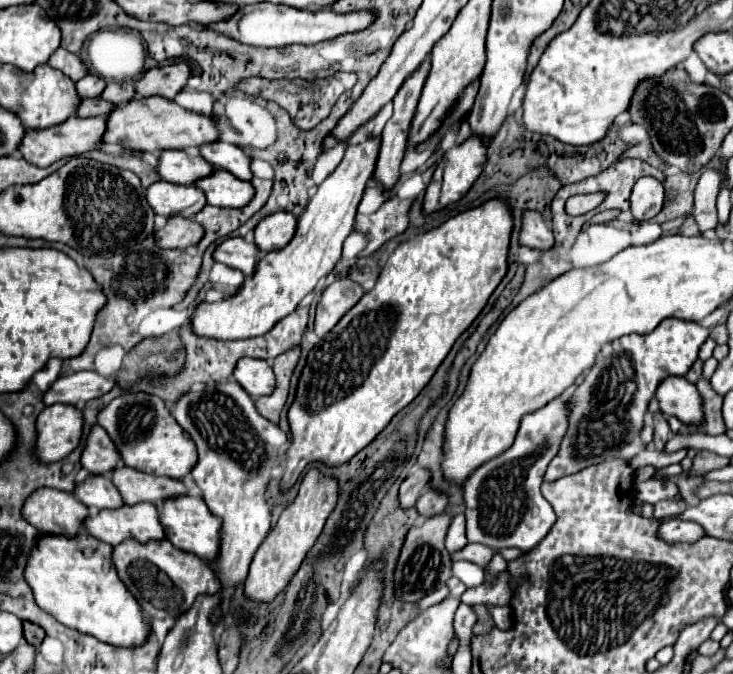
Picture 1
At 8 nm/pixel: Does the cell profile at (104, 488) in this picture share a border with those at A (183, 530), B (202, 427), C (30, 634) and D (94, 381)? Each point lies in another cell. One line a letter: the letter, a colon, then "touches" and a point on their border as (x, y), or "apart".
A: apart
B: apart
C: apart
D: apart

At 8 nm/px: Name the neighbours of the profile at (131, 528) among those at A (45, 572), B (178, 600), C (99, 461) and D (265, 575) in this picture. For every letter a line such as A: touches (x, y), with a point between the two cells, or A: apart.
A: touches (98, 539)
B: touches (138, 541)
C: apart
D: apart

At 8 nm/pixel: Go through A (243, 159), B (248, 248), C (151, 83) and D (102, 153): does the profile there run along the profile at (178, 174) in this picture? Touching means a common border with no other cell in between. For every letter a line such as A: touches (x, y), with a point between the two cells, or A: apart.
A: touches (207, 160)
B: apart
C: apart
D: touches (165, 150)

